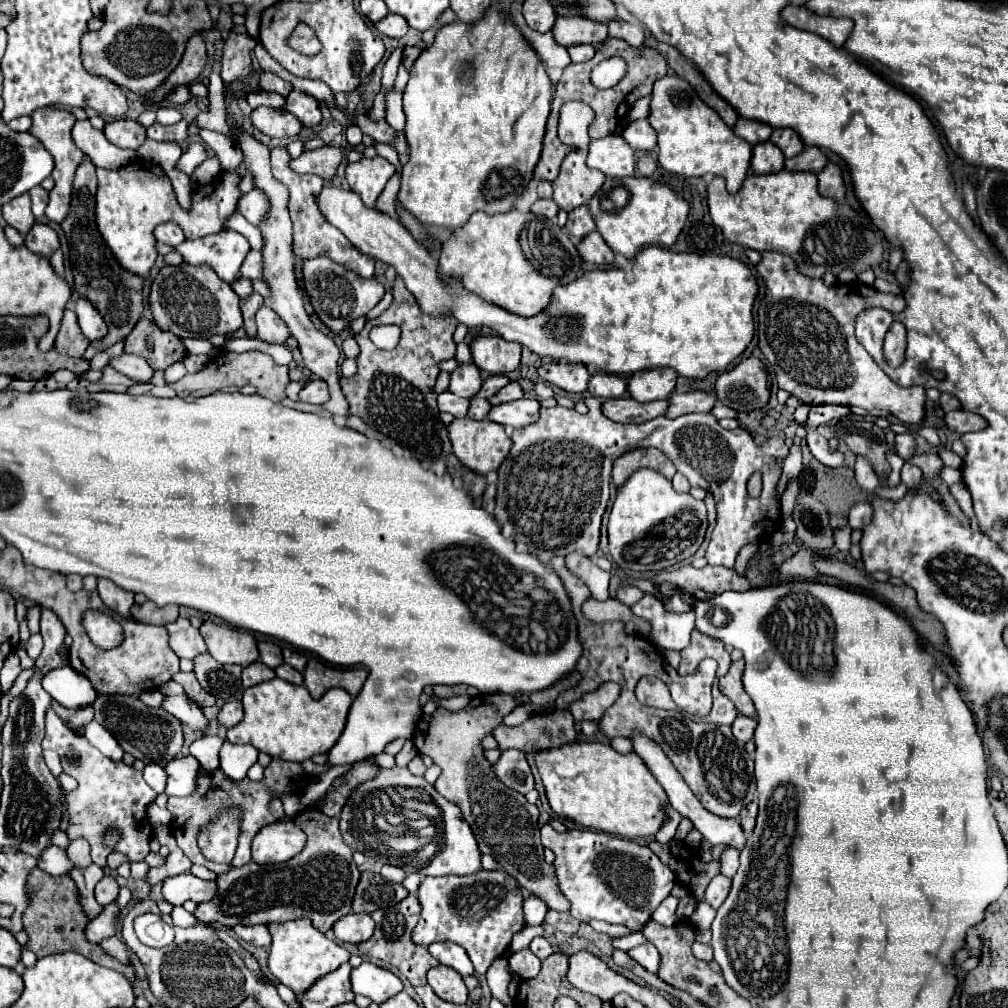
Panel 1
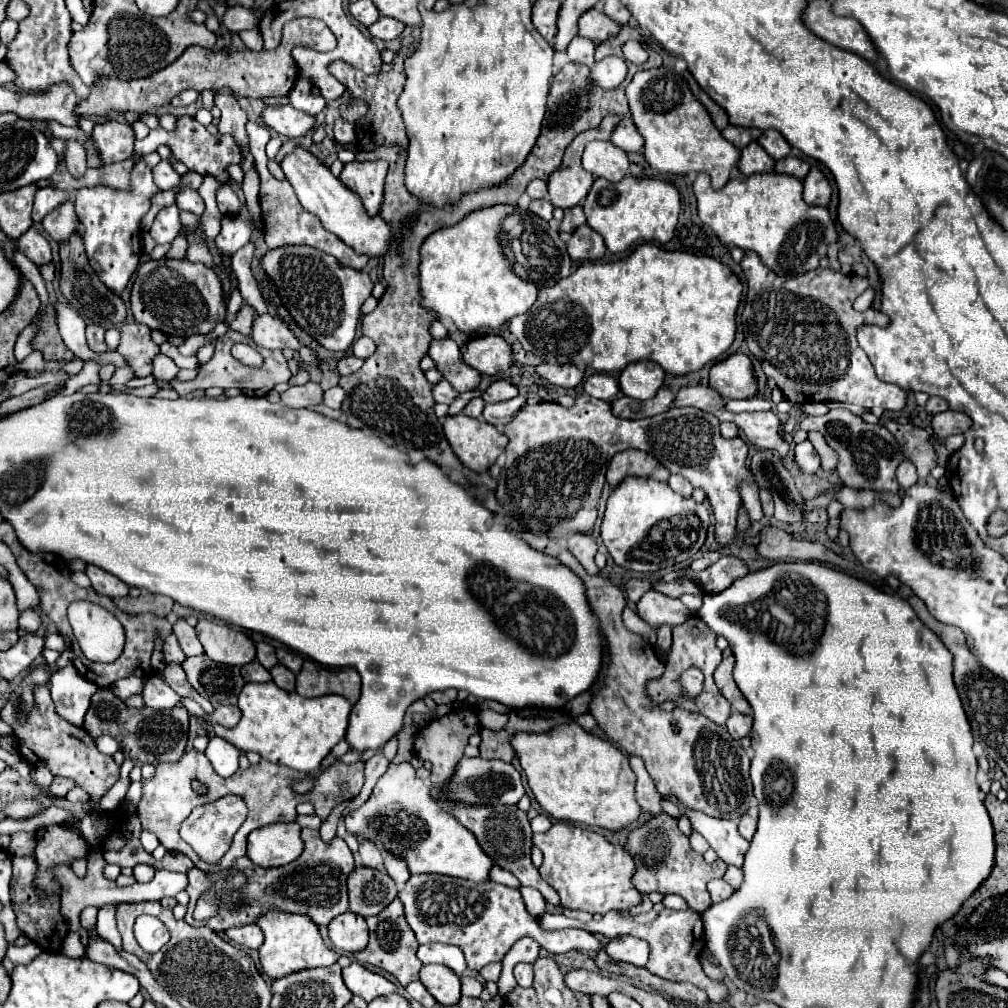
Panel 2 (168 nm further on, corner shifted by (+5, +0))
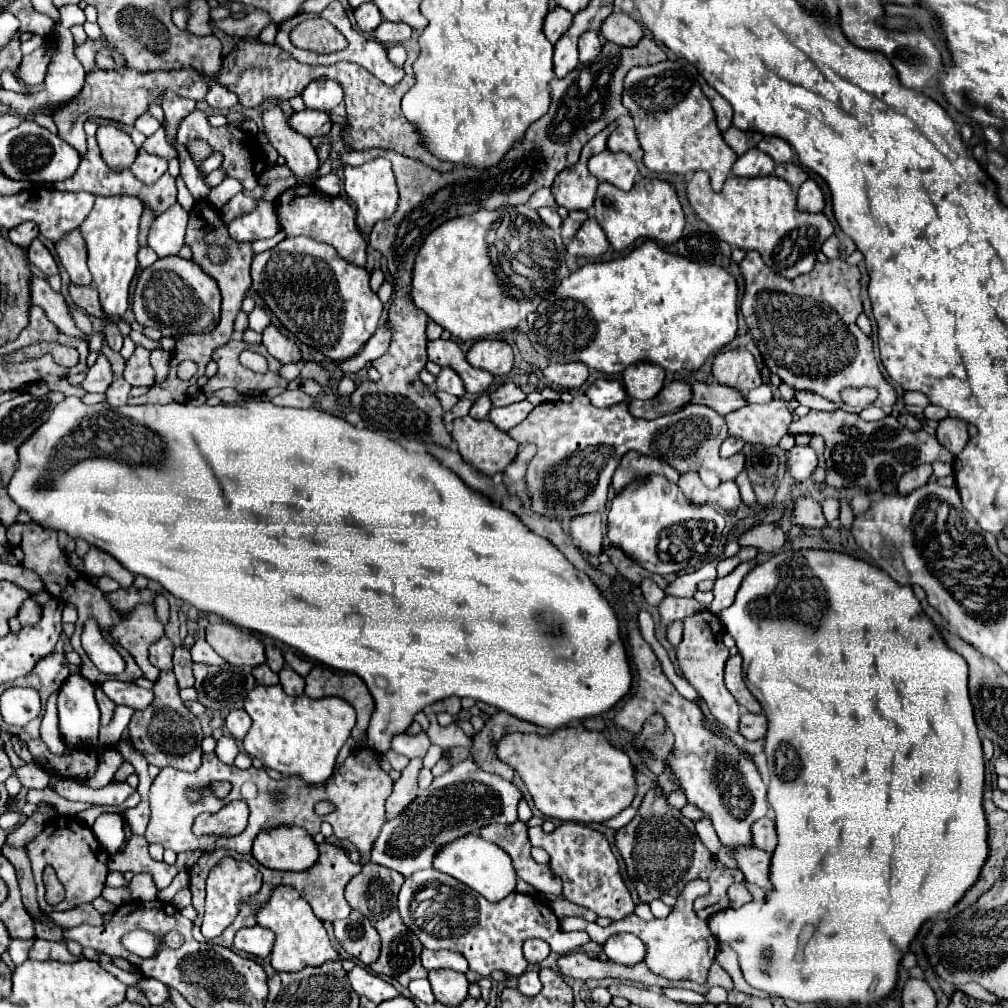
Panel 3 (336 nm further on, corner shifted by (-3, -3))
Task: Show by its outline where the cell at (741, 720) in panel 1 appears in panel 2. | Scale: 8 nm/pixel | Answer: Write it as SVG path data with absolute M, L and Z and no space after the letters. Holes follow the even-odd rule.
M732 713L728 723L726 723L726 729L734 739L748 737L748 733L752 729L752 717L750 715L742 715L742 713Z

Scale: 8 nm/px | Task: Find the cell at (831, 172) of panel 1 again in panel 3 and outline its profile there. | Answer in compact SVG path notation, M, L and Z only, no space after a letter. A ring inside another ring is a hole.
M806 180L798 190L798 210L802 212L822 212L826 204L824 192L814 180Z

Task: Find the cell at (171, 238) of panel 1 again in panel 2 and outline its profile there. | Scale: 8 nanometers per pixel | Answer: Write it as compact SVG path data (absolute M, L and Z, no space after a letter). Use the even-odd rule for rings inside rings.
M176 205L164 207L156 215L156 219L154 219L152 227L150 227L152 239L156 243L162 243L162 245L164 243L172 243L174 237L178 235L178 231L180 231L180 219L178 219L178 207Z

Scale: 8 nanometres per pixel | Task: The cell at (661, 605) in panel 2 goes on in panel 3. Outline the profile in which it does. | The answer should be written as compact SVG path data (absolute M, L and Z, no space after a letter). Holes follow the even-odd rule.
M644 580L642 584L640 584L640 588L642 588L642 594L644 594L644 600L646 600L646 604L648 606L652 606L652 608L658 608L660 606L660 602L664 600L664 590L662 588L658 588L652 580Z

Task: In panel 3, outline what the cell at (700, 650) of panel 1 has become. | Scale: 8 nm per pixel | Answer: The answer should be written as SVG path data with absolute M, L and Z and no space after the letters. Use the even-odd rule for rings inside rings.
M702 610L698 614L692 614L682 620L684 624L684 638L676 648L678 664L682 668L682 676L694 686L698 696L708 704L710 712L722 722L726 728L732 732L738 732L738 722L740 722L740 706L734 700L734 696L728 692L724 686L724 664L728 660L728 648L722 644L724 636L724 626L718 620L716 614Z

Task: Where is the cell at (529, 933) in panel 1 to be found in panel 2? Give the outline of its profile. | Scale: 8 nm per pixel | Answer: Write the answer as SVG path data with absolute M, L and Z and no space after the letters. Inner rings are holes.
M662 909L658 913L658 917L648 923L648 925L640 925L640 923L634 923L632 919L628 917L622 917L618 911L610 911L606 913L600 921L590 921L590 923L580 923L576 919L568 919L560 913L556 915L550 915L546 913L542 917L542 927L544 929L564 929L564 927L578 927L578 929L584 929L588 933L594 933L594 935L606 935L608 939L616 937L618 933L628 933L628 935L634 935L634 937L640 937L640 939L646 939L648 945L650 945L650 961L646 963L646 969L662 979L668 979L668 981L688 981L700 989L704 989L710 997L710 1001L724 1001L726 997L726 985L724 983L714 983L706 977L706 973L702 971L702 965L700 965L700 959L698 955L702 953L704 949L704 931L702 931L702 917L696 913L696 911L674 911L674 909Z

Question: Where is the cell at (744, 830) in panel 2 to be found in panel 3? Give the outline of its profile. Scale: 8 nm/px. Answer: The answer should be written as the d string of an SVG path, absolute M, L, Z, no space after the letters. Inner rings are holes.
M760 818L752 824L752 842L766 852L772 852L776 848L776 830L772 818Z

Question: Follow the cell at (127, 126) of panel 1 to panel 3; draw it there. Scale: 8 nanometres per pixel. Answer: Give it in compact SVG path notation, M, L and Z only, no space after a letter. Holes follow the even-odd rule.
M100 126L96 140L102 152L102 158L112 170L130 168L138 156L138 148L132 138L116 126Z

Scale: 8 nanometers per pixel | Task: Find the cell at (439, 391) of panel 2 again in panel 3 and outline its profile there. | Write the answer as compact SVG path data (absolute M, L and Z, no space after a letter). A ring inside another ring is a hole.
M442 368L440 376L438 376L438 380L436 380L436 390L438 390L438 392L454 394L454 396L458 396L458 398L462 398L462 396L466 394L460 376L456 376L456 372L450 370L450 368Z

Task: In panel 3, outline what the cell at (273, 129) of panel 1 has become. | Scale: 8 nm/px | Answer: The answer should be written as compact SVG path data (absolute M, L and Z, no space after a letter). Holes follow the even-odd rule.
M302 110L302 112L294 112L288 118L288 124L304 134L306 138L314 138L314 136L324 136L330 132L332 120L326 112L316 112L316 110Z

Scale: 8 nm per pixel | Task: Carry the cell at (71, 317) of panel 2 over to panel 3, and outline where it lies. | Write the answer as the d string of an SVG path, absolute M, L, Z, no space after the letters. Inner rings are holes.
M32 278L32 304L40 306L46 312L48 320L52 320L62 334L86 340L86 334L76 326L64 296L60 292L54 292L42 278Z

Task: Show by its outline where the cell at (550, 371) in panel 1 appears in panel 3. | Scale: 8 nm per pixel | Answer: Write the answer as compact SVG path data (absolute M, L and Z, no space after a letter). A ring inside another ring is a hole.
M580 362L572 364L550 364L544 370L544 378L562 390L574 390L580 388L588 380L588 368Z

